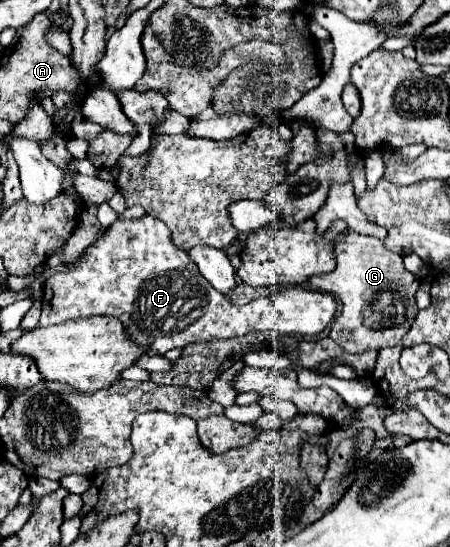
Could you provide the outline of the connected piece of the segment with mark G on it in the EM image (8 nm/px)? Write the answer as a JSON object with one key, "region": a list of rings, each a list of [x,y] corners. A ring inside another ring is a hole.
{"region":[[[347,231],[343,237],[337,239],[335,257],[337,267],[333,273],[309,279],[311,289],[335,295],[341,301],[343,309],[341,315],[333,321],[329,337],[345,353],[351,355],[397,345],[401,337],[409,331],[419,311],[415,303],[415,293],[421,279],[405,269],[401,255],[389,251],[375,237],[357,235],[353,231]]]}

